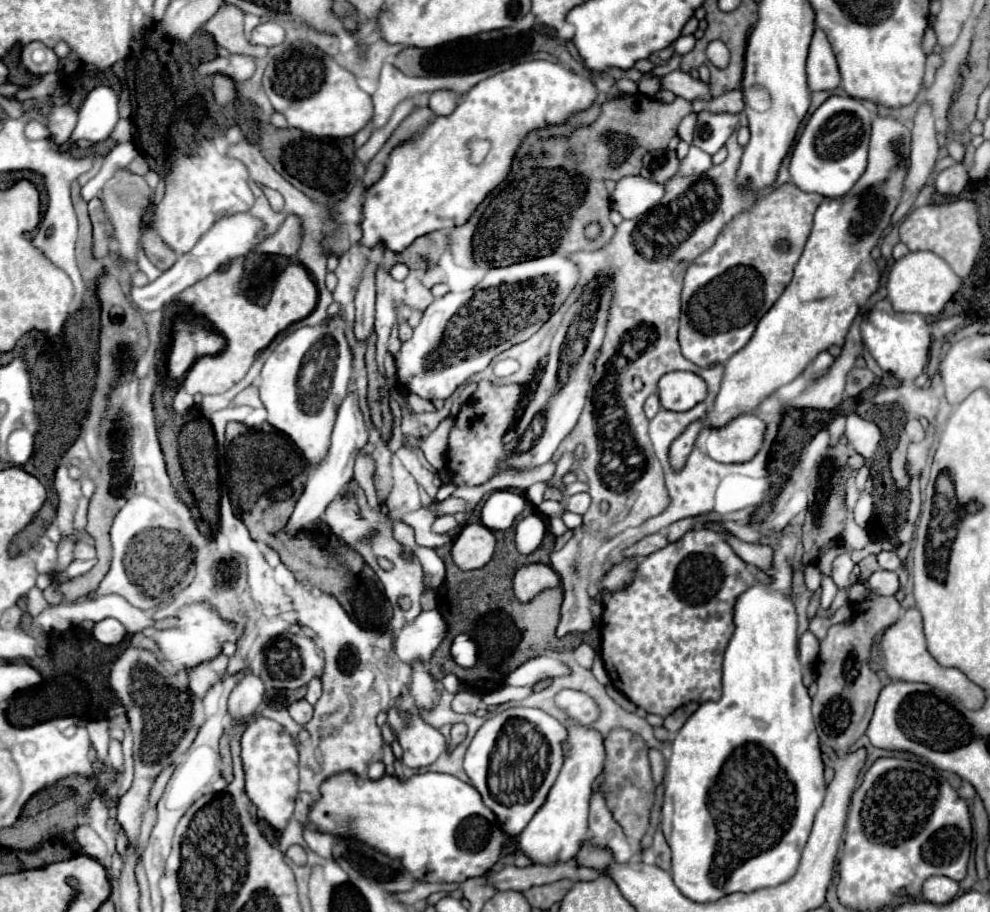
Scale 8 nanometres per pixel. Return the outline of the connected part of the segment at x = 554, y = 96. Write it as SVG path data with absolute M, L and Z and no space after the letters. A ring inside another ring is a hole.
M526 61L518 63L502 73L496 73L478 85L474 85L458 103L452 115L448 117L436 117L428 129L420 133L420 137L402 143L396 147L388 159L386 173L378 183L374 183L366 191L366 201L364 201L364 221L362 221L362 239L360 243L364 247L374 247L384 241L384 245L390 251L404 251L416 237L422 237L430 231L436 229L452 229L456 225L464 225L474 209L484 201L484 197L506 179L512 157L516 155L516 149L524 135L530 129L544 127L548 123L562 123L572 115L574 111L584 111L588 109L596 99L596 87L588 77L582 77L564 65L552 63L552 61ZM472 139L478 141L488 141L488 153L482 163L474 165L470 163L470 149L468 143Z

